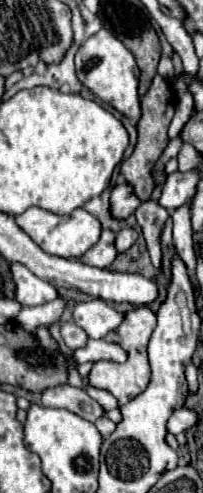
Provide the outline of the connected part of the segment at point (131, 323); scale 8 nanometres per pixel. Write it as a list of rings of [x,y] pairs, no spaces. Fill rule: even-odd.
[[[137,306],[129,312],[125,312],[125,320],[119,324],[117,330],[109,332],[105,336],[105,340],[123,346],[123,350],[127,352],[127,362],[123,362],[123,364],[105,362],[105,360],[95,362],[91,372],[89,372],[89,384],[95,388],[103,388],[103,390],[111,392],[119,400],[119,404],[125,404],[125,402],[133,400],[135,396],[139,396],[147,388],[149,378],[151,378],[149,362],[147,362],[147,342],[151,338],[153,328],[155,328],[155,314],[147,306]]]

